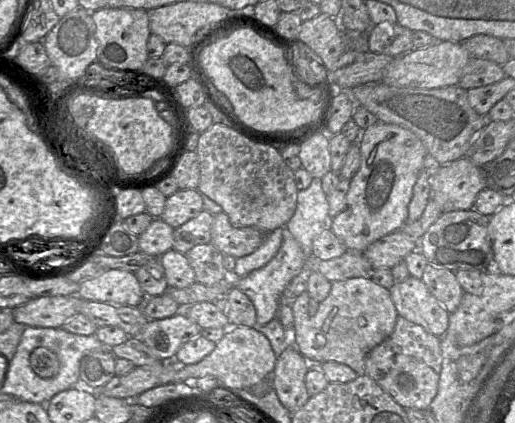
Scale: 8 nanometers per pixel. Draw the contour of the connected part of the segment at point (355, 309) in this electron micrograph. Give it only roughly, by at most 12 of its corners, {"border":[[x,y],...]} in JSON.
{"border":[[370,276],[332,282],[317,312],[293,300],[292,343],[311,364],[366,375],[399,317]]}

